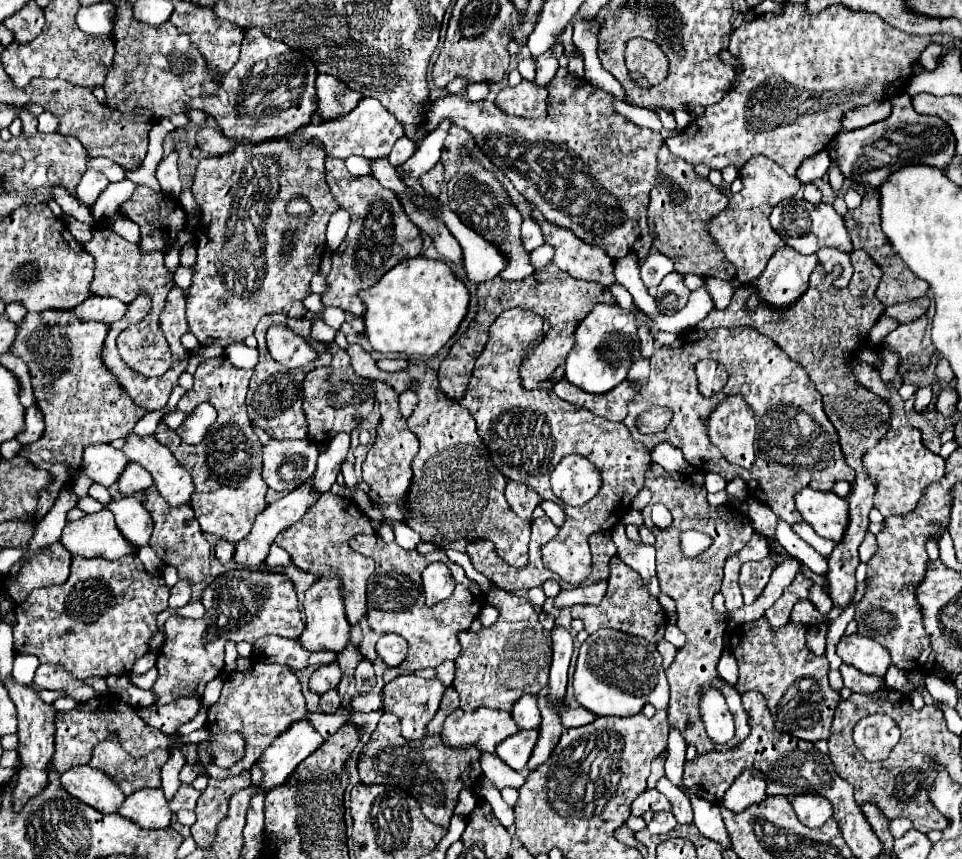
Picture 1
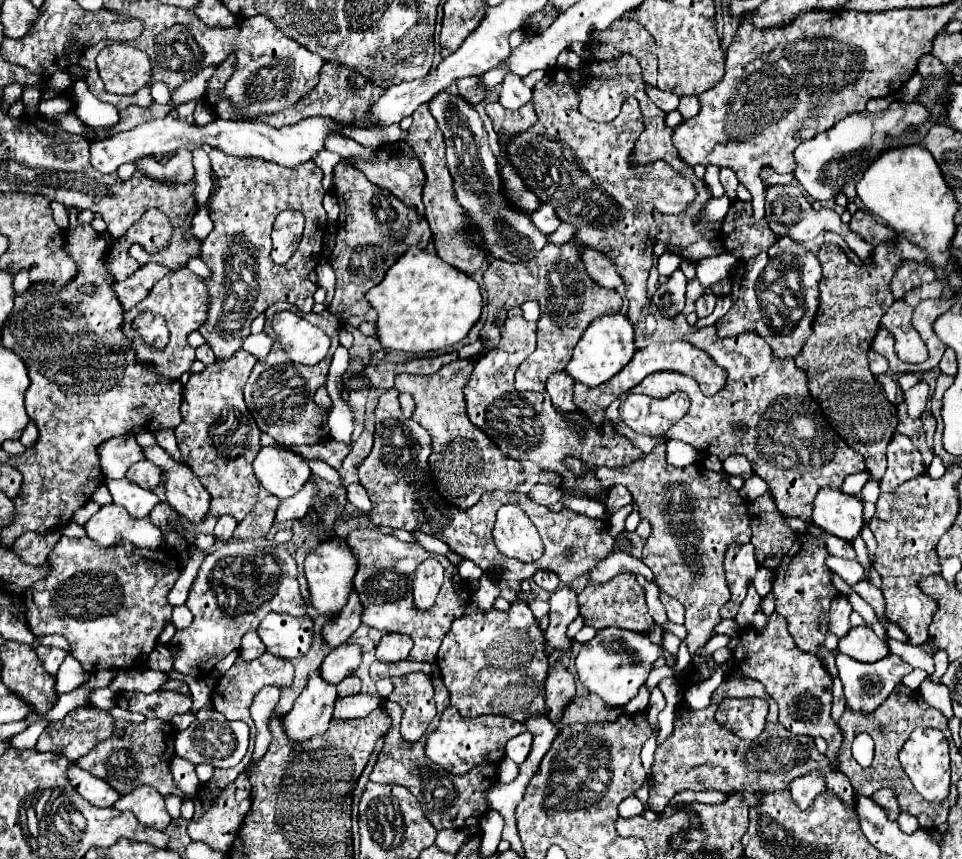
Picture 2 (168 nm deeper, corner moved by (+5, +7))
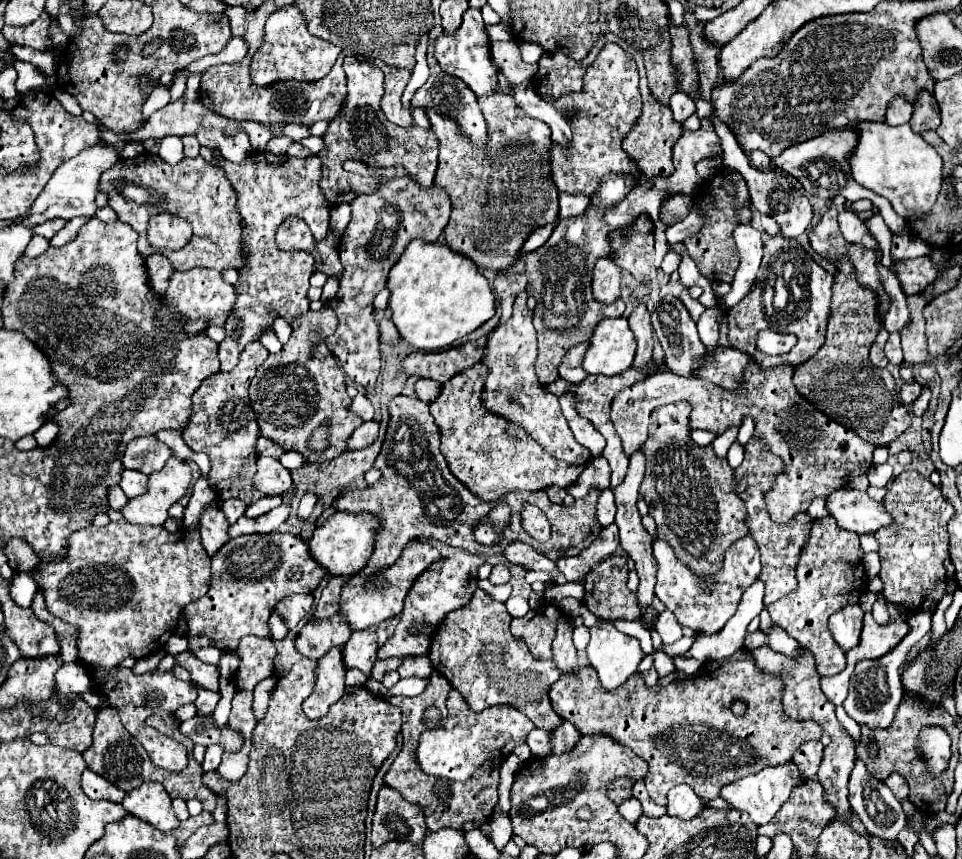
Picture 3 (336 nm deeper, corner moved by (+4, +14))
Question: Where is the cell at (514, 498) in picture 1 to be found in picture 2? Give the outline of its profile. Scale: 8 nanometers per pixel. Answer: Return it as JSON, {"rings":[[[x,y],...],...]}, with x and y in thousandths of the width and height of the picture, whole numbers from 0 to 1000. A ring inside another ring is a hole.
{"rings":[[[555,565],[555,569],[549,576],[555,586],[568,588],[568,590],[572,590],[584,581],[584,572],[580,567],[574,567],[574,565]]]}

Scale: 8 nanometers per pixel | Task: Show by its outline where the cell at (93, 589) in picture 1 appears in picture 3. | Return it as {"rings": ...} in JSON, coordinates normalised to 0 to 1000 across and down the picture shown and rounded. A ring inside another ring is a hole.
{"rings":[[[122,605],[122,608],[113,608],[109,615],[86,615],[86,617],[80,617],[76,619],[72,626],[70,626],[70,645],[65,652],[57,652],[57,654],[43,654],[38,661],[32,664],[32,671],[38,680],[38,685],[45,689],[47,694],[47,705],[49,710],[63,719],[65,724],[78,729],[80,733],[80,754],[82,754],[82,768],[90,775],[105,775],[105,778],[120,778],[128,766],[151,766],[159,759],[165,759],[174,743],[182,736],[182,729],[184,729],[184,717],[190,712],[190,708],[209,696],[211,692],[215,692],[217,687],[217,673],[219,673],[219,664],[217,664],[217,647],[215,643],[211,640],[209,631],[207,631],[207,619],[194,619],[190,617],[190,622],[178,622],[174,619],[172,615],[163,615],[163,612],[140,612],[140,610],[134,610],[134,608],[128,608],[128,605]]]}

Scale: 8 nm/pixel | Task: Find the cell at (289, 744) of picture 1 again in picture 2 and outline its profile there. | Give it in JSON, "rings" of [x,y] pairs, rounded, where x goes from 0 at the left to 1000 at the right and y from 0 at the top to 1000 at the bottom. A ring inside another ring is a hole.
{"rings":[[[324,781],[304,828],[295,832],[297,856],[304,863],[318,863],[326,856],[335,856],[345,837],[349,814],[349,800],[337,793],[333,781]]]}

